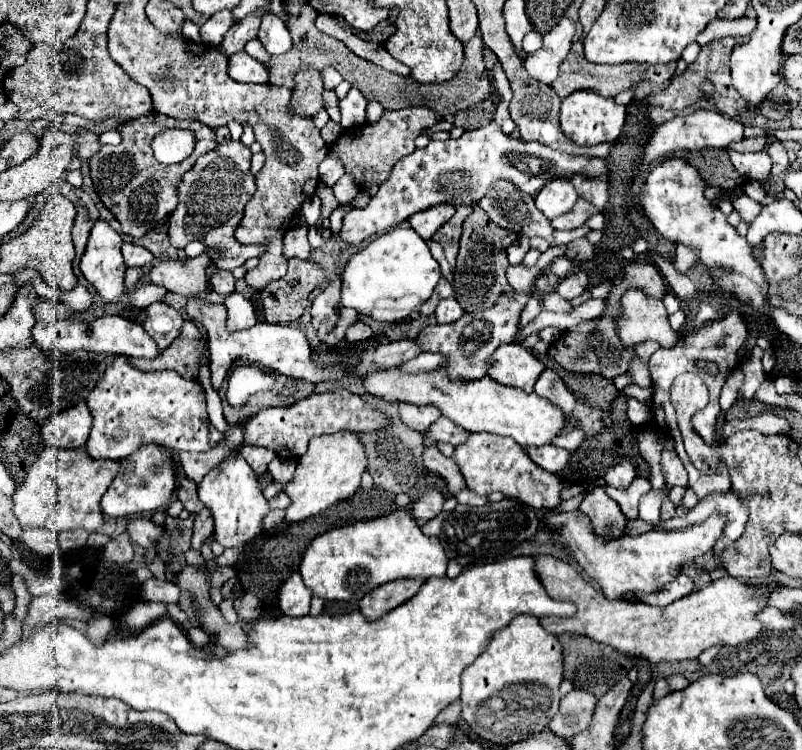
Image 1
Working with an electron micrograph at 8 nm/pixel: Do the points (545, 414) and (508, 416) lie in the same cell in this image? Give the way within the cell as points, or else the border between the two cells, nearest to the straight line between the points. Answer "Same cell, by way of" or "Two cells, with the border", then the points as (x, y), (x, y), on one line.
Same cell, by way of (522, 419)

